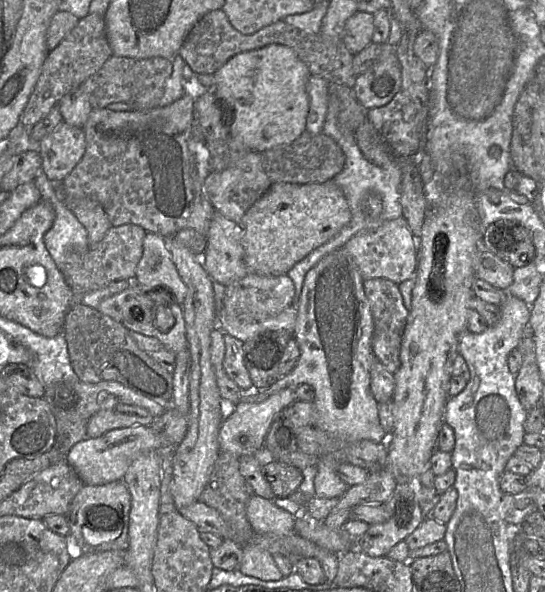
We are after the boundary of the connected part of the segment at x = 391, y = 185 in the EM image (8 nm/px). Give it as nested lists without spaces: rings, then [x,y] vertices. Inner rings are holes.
[[[336,93],[329,96],[328,111],[324,122],[322,134],[332,137],[342,148],[346,161],[343,170],[332,180],[344,192],[350,206],[352,218],[350,222],[328,243],[315,249],[301,261],[297,262],[288,272],[295,287],[295,296],[292,305],[298,307],[306,273],[314,267],[326,254],[343,248],[346,243],[358,232],[369,231],[379,227],[383,222],[402,217],[401,190],[402,190],[402,169],[398,161],[390,166],[380,167],[369,162],[362,154],[355,133],[342,129],[338,122],[338,115],[341,109],[341,102]],[[368,192],[376,192],[382,200],[382,213],[379,217],[367,216],[364,212],[364,197]]]

